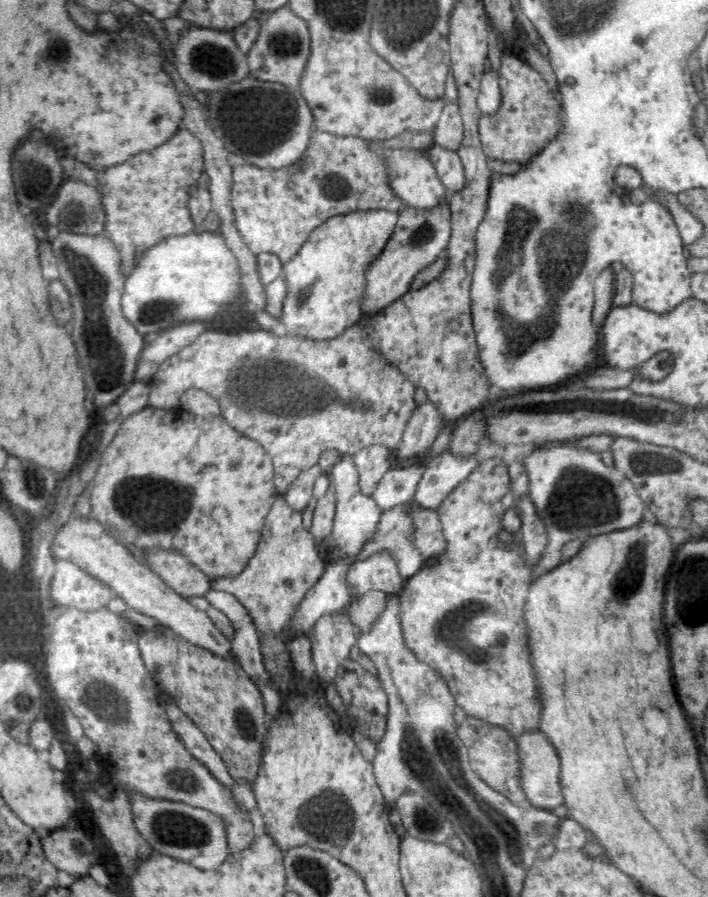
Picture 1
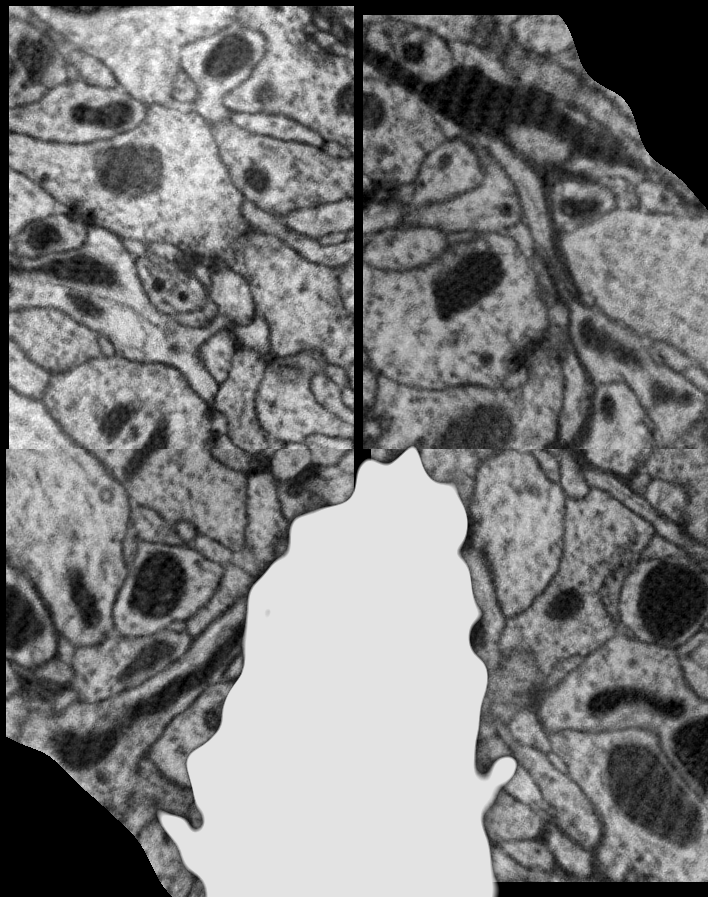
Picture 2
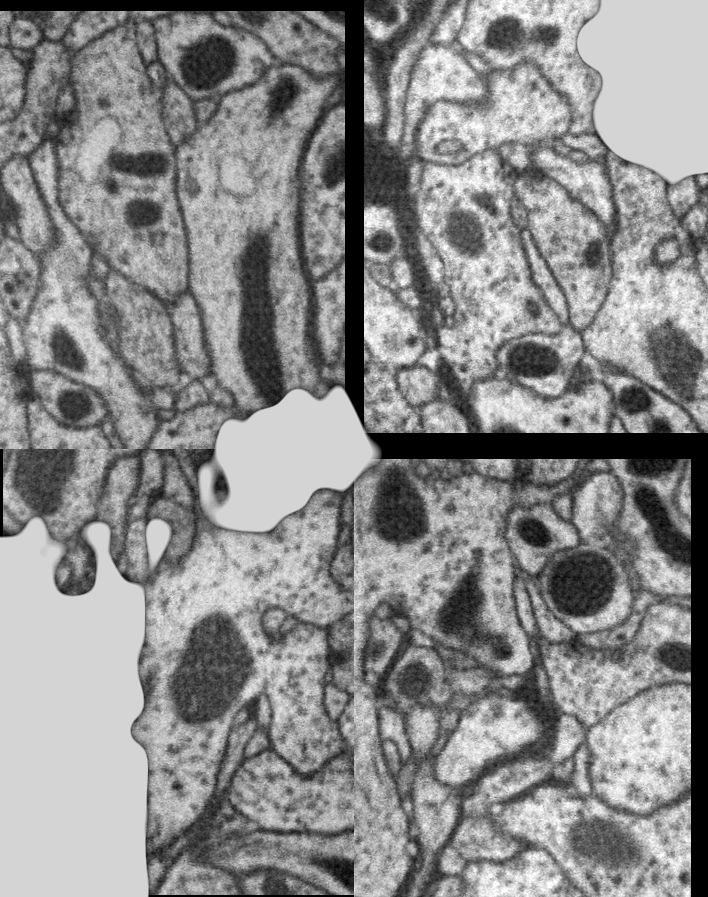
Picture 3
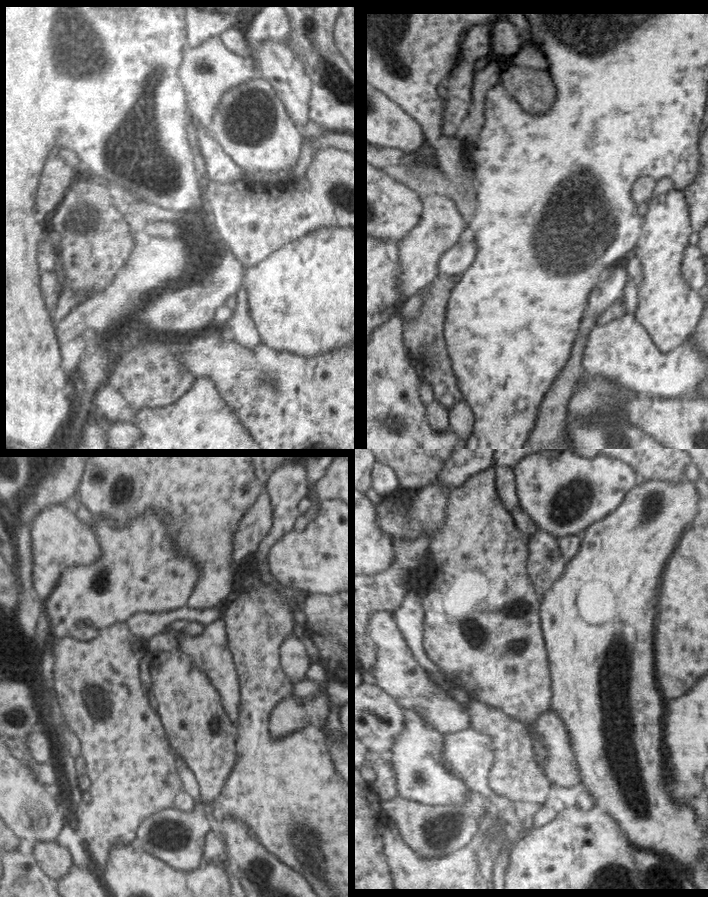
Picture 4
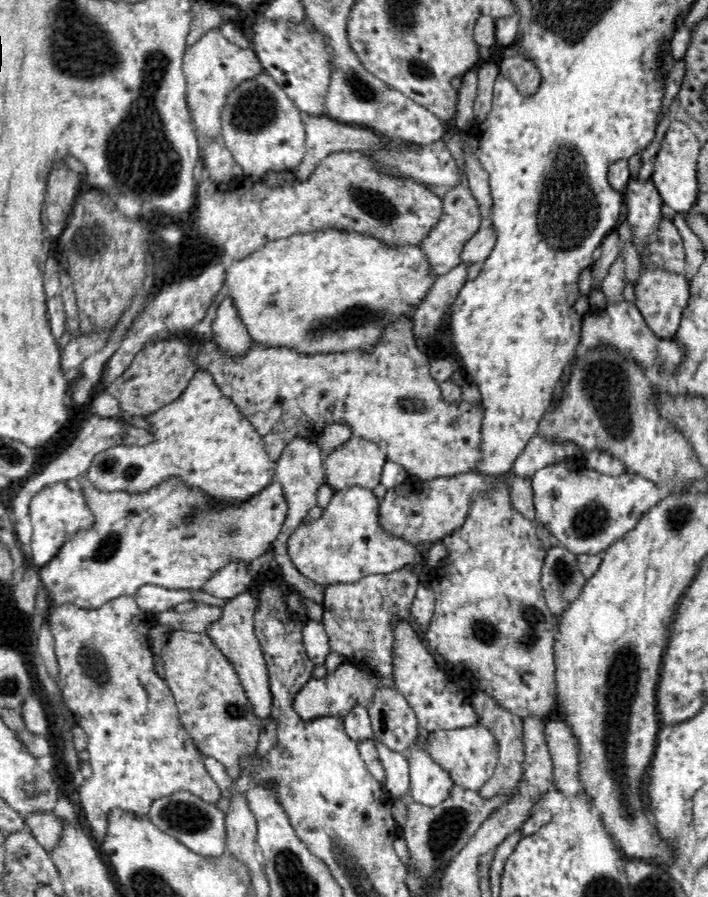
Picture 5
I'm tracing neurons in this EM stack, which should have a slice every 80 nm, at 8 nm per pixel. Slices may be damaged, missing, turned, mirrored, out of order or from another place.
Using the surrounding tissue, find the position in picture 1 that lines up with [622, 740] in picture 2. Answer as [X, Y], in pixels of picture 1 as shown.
[386, 53]

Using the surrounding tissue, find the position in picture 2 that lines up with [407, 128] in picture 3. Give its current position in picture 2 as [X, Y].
[486, 148]

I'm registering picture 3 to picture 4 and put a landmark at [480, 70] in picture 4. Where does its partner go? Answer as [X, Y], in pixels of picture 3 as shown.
[126, 502]

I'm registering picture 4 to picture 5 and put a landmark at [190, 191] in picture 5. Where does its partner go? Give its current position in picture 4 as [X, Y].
[190, 193]

